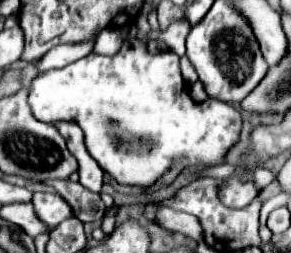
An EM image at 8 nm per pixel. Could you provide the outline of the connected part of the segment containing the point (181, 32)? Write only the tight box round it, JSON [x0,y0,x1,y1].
[147,16,191,56]

